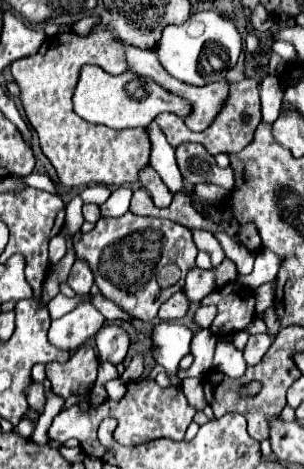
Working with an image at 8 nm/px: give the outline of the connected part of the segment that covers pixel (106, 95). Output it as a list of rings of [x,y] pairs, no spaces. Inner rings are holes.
[[[85,65],[79,73],[79,83],[73,93],[73,111],[89,123],[107,125],[111,129],[131,129],[131,127],[147,127],[163,111],[171,111],[185,117],[189,113],[189,107],[187,103],[183,103],[183,99],[171,95],[169,91],[163,91],[163,87],[159,87],[155,81],[143,79],[133,71],[125,71],[121,75],[109,75],[97,65]],[[127,83],[133,83],[133,87],[135,83],[141,83],[143,91],[127,89]]]

